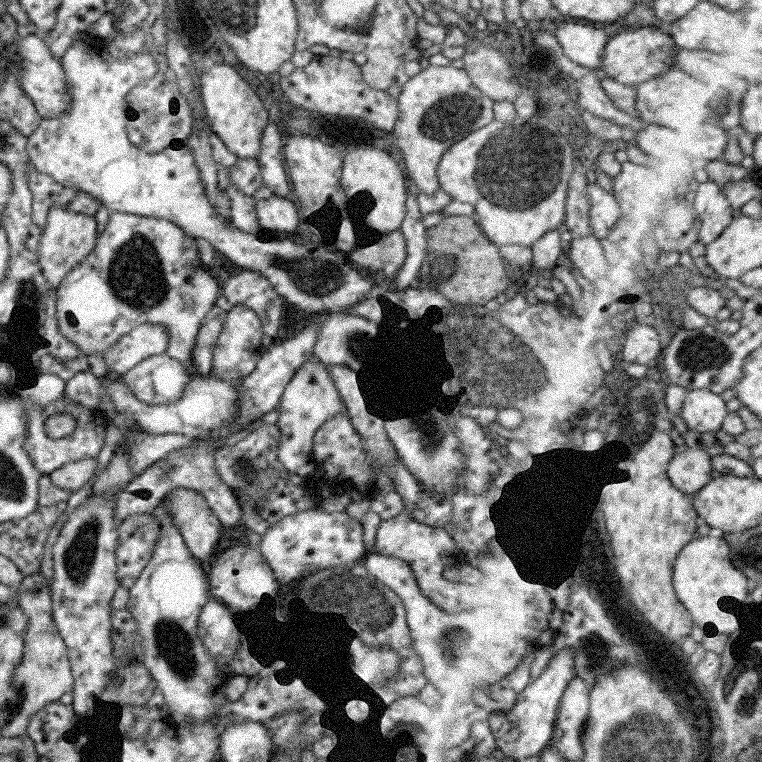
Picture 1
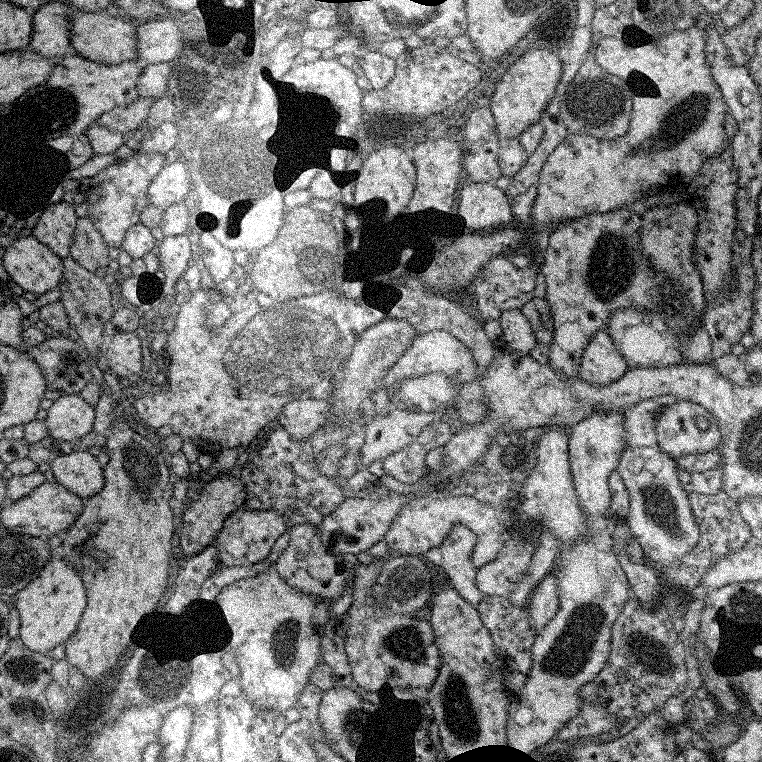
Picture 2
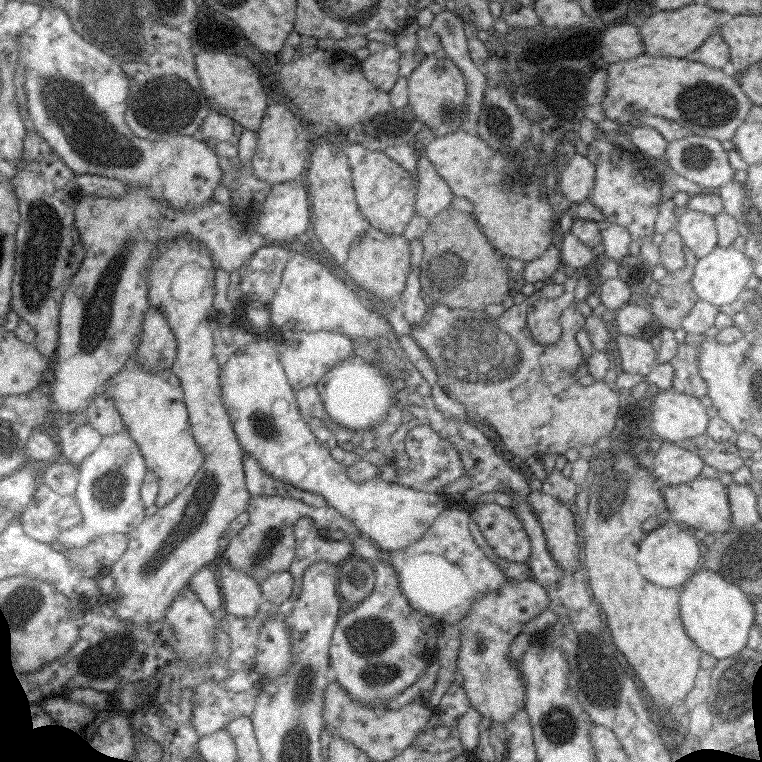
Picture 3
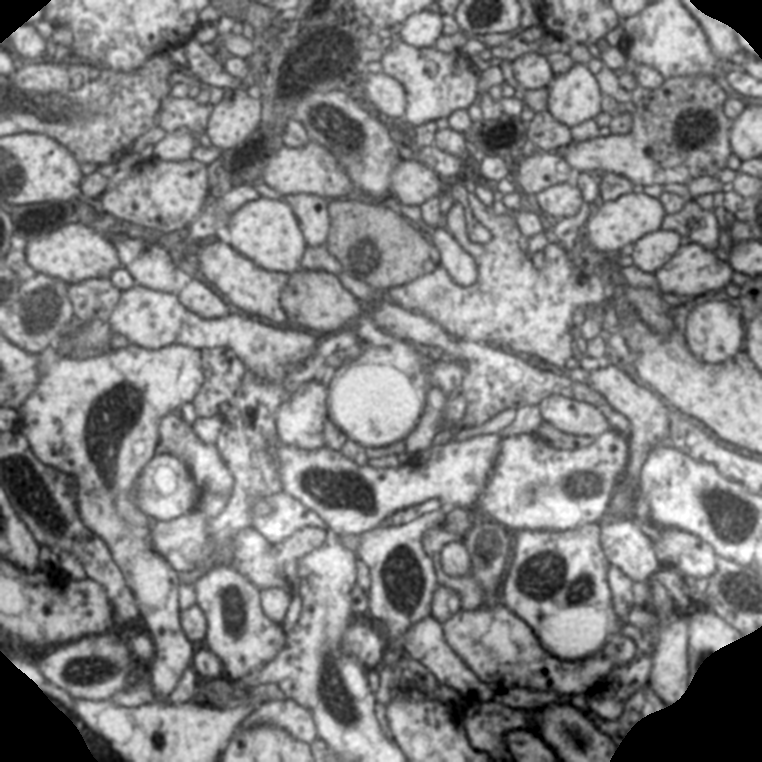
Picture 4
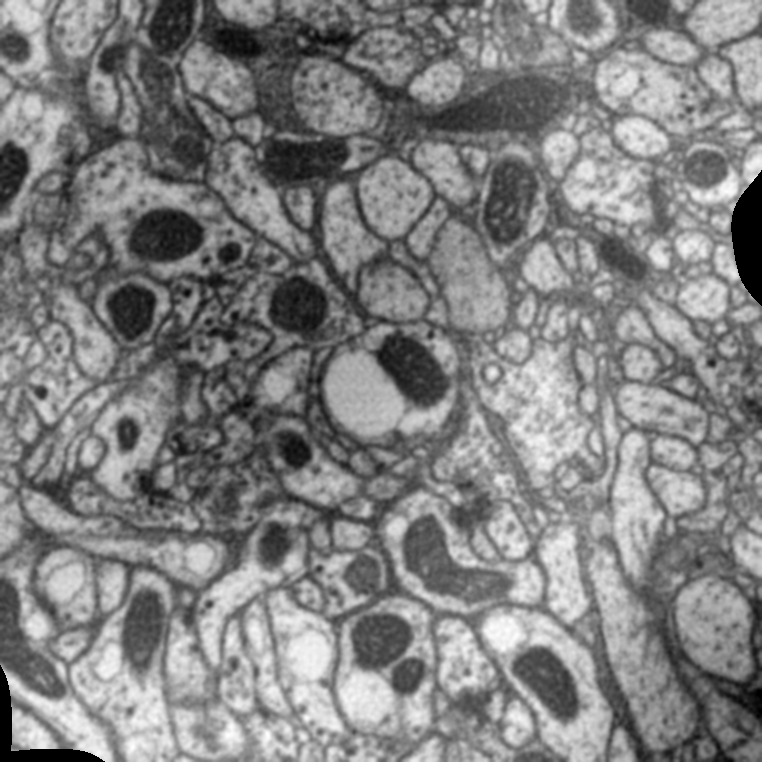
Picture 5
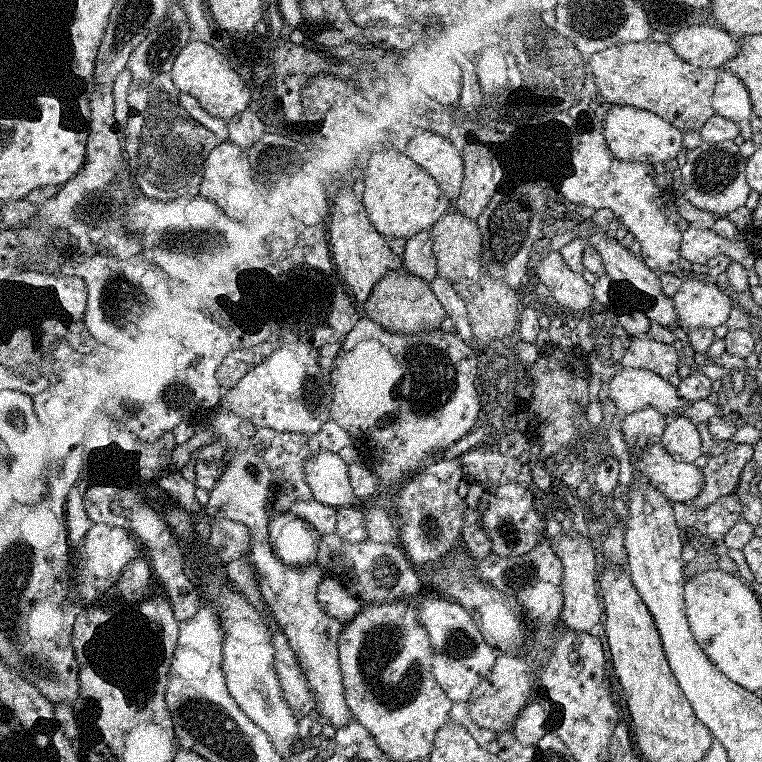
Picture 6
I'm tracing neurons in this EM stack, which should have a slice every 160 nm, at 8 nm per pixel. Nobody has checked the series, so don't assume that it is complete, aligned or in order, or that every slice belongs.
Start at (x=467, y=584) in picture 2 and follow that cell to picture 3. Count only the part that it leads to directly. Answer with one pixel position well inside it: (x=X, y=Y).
(x=313, y=546)

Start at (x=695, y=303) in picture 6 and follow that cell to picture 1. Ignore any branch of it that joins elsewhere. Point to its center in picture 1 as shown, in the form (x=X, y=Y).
(x=746, y=245)

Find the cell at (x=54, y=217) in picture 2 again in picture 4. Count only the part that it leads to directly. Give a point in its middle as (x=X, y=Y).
(x=532, y=71)

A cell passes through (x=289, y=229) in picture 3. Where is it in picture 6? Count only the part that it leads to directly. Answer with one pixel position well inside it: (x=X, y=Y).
(x=307, y=201)

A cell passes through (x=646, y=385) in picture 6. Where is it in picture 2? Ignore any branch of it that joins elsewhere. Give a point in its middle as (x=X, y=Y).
(x=69, y=418)

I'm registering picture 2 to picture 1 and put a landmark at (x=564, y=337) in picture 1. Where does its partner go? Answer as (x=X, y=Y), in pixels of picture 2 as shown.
(x=196, y=325)

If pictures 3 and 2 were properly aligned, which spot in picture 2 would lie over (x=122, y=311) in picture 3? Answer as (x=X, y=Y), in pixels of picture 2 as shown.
(x=639, y=311)

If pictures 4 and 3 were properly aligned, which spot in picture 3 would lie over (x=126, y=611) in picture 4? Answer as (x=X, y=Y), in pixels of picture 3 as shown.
(x=38, y=393)

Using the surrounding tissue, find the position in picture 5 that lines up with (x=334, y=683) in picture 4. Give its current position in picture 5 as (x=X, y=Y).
(x=151, y=582)

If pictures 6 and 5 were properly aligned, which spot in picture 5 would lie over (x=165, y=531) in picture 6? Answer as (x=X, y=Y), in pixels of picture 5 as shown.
(x=160, y=536)

